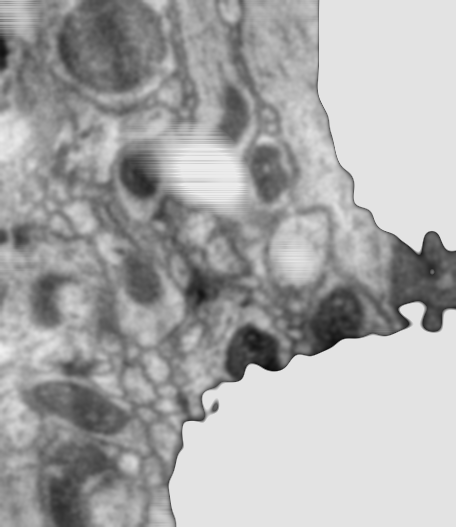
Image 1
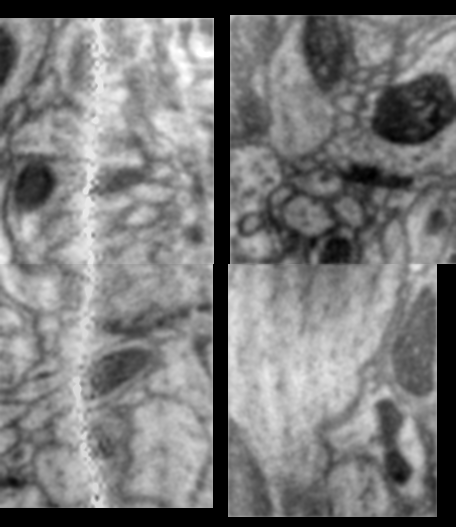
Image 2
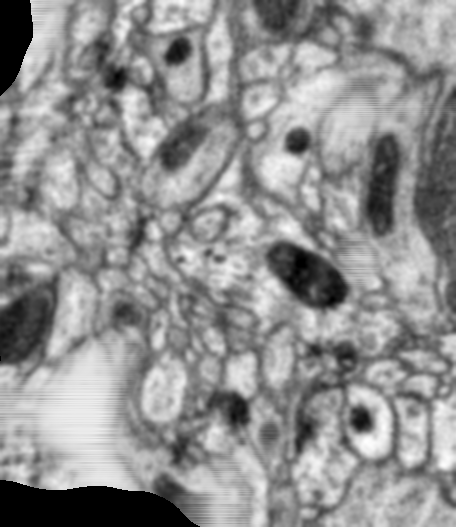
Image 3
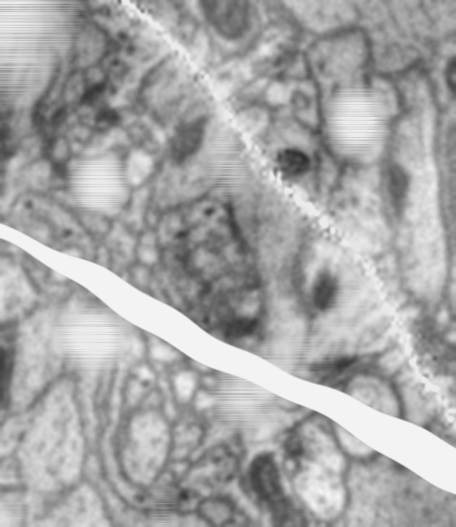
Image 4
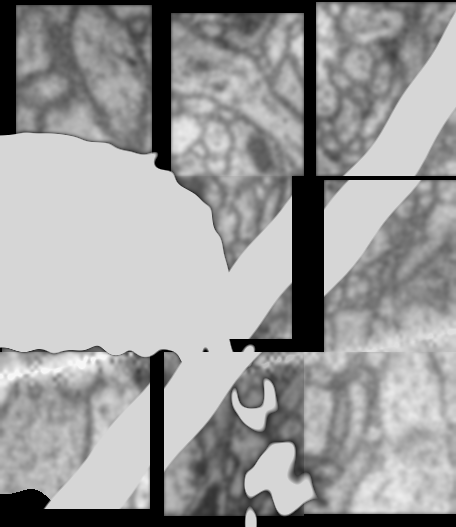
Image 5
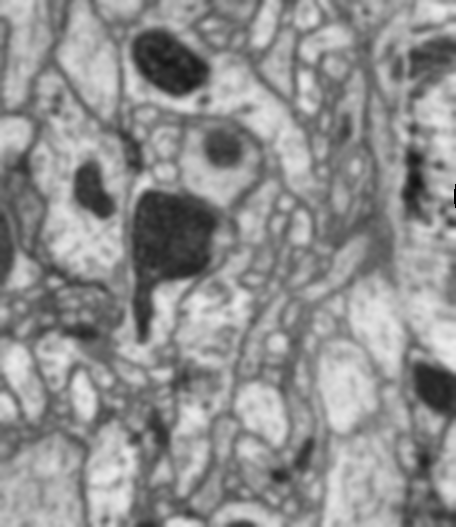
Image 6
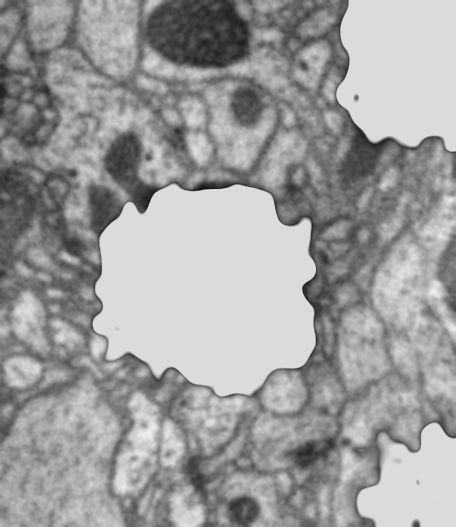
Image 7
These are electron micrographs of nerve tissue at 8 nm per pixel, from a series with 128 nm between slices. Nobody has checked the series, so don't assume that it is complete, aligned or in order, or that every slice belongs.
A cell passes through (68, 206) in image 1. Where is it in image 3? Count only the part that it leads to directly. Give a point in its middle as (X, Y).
(142, 131)

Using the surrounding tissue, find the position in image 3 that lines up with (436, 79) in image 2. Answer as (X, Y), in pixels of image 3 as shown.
(279, 242)

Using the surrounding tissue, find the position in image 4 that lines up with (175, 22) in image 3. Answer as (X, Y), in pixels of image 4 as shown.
(154, 59)

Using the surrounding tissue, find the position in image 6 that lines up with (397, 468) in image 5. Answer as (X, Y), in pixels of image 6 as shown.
(350, 486)

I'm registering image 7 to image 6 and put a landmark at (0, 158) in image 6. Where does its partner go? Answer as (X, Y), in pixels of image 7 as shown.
(32, 135)

